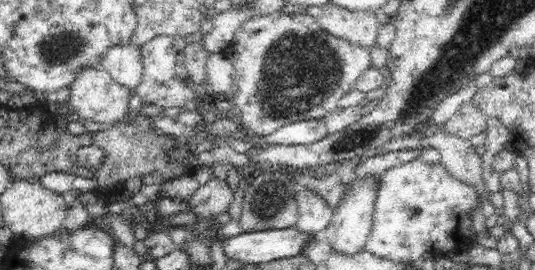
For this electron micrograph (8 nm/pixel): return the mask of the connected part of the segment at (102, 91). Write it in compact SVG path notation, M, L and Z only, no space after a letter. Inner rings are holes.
M100 66L83 68L74 82L69 86L70 96L67 103L83 120L93 120L100 124L99 130L108 130L126 118L128 101L132 91L118 84L110 76L105 75Z

